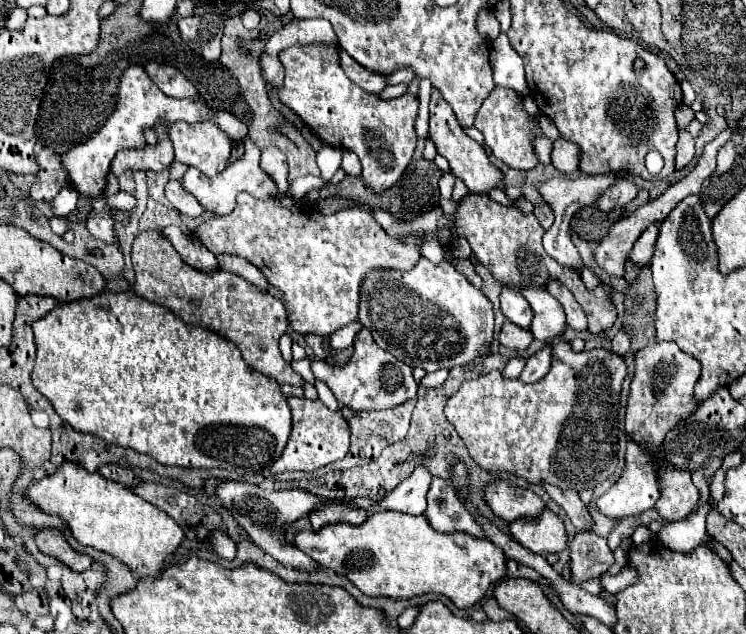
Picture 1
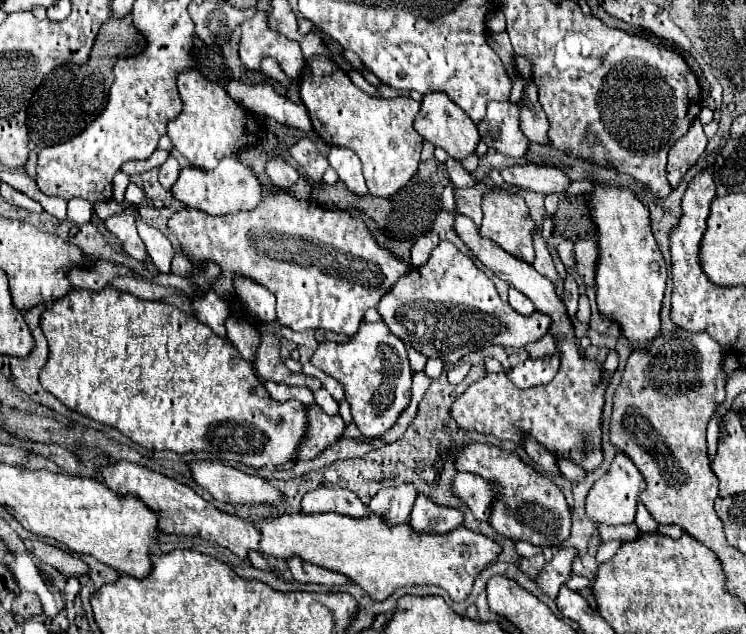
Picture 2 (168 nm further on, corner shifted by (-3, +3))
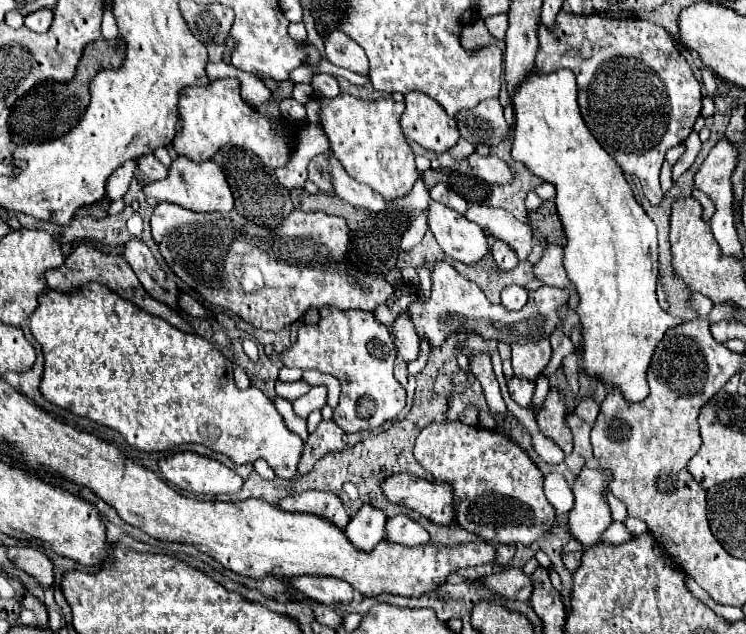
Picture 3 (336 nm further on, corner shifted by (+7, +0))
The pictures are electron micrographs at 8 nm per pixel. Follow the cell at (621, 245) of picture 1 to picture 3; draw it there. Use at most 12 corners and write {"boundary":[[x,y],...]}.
{"boundary":[[547,245],[533,273],[545,285],[573,291],[563,247]]}

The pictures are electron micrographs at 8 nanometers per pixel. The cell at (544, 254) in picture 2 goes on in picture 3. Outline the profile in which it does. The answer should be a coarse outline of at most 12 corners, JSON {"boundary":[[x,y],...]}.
{"boundary":[[471,203],[465,217],[511,245],[521,261],[533,247],[531,227],[509,211]]}

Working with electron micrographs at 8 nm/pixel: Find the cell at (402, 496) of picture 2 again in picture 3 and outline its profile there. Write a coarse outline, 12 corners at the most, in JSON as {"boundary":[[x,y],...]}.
{"boundary":[[363,505],[345,527],[357,549],[371,551],[385,537],[385,511]]}

